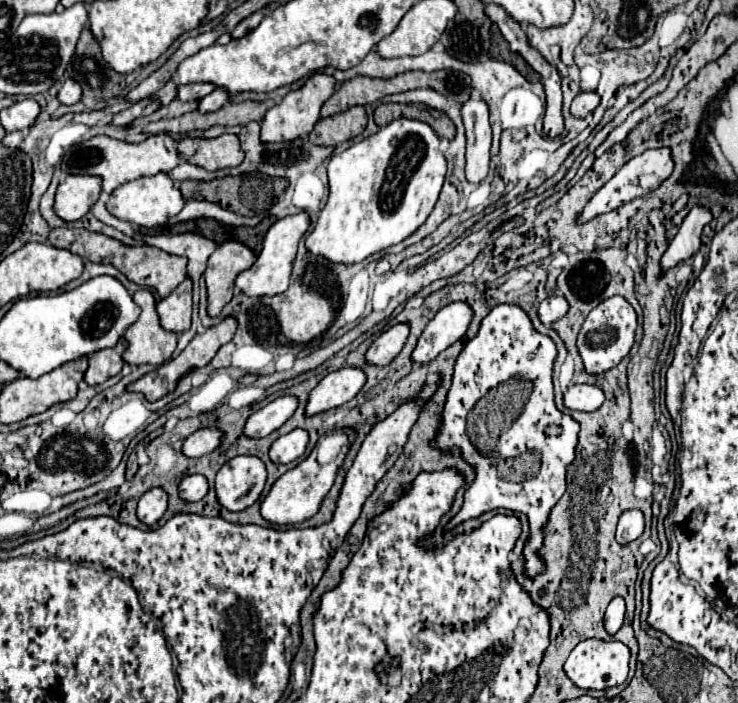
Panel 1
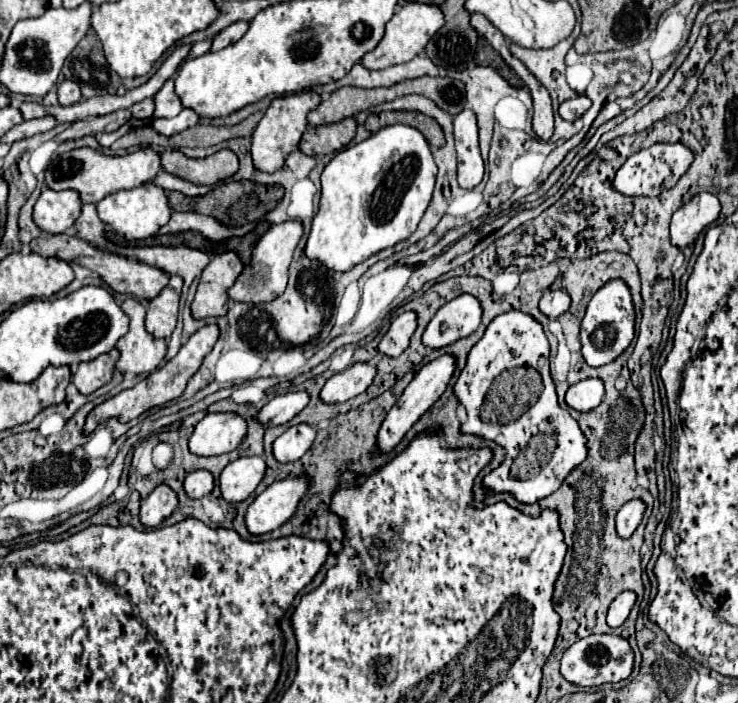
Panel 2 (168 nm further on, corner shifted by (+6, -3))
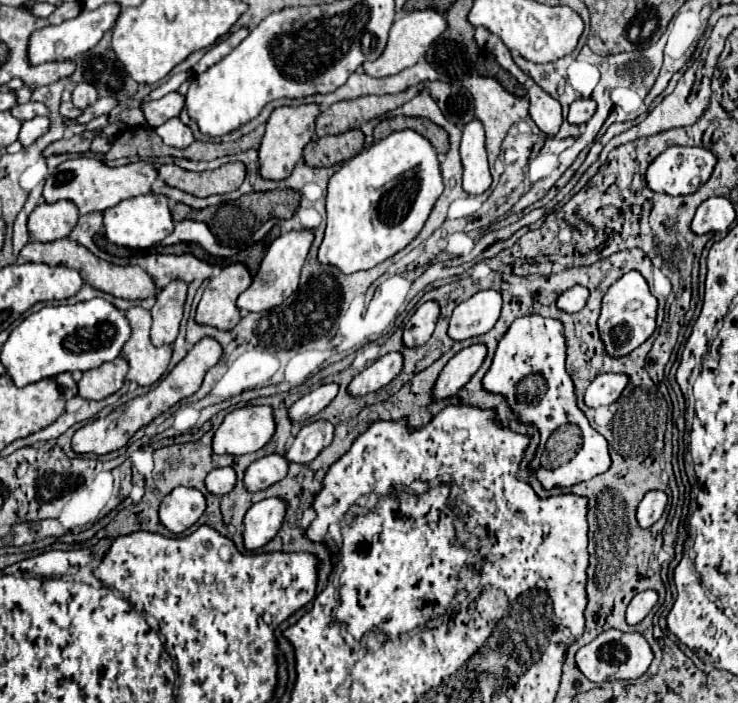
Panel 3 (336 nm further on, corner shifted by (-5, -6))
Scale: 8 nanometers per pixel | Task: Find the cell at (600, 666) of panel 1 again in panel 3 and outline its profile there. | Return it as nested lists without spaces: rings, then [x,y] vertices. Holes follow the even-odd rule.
[[[609,629],[603,631],[589,645],[581,647],[575,659],[577,659],[577,667],[589,681],[603,683],[613,679],[639,679],[651,665],[653,651],[641,633],[623,633],[619,629]]]

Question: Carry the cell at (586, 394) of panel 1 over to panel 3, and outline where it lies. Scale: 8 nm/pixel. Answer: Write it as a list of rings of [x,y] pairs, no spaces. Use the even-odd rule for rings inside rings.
[[[603,373],[597,375],[595,381],[585,391],[585,403],[593,409],[601,405],[611,405],[619,399],[623,389],[627,387],[629,377],[625,373]]]

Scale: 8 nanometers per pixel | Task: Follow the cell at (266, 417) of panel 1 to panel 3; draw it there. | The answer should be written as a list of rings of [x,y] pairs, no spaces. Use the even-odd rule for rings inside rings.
[[[325,383],[325,385],[317,387],[315,391],[303,395],[299,401],[295,401],[295,405],[289,409],[289,417],[297,423],[311,419],[313,415],[317,415],[321,409],[325,409],[335,399],[337,391],[339,391],[337,383]]]

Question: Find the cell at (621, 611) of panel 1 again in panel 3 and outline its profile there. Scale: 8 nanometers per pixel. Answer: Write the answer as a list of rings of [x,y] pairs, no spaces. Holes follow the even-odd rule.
[[[643,591],[643,593],[635,595],[627,607],[627,623],[637,625],[639,621],[643,621],[643,617],[653,609],[657,599],[659,599],[657,591]]]

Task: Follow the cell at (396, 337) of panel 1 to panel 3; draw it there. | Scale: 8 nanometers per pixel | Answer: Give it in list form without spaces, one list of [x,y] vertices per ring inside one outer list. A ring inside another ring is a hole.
[[[435,301],[423,303],[415,311],[415,315],[409,319],[409,323],[405,325],[405,333],[403,333],[405,345],[419,347],[419,345],[427,343],[435,329],[437,319],[439,319],[439,303],[435,303]]]

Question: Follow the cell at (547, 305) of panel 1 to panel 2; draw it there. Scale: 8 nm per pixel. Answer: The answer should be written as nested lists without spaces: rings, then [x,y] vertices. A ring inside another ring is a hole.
[[[546,290],[540,298],[540,312],[548,318],[558,318],[570,306],[570,296],[564,290]]]

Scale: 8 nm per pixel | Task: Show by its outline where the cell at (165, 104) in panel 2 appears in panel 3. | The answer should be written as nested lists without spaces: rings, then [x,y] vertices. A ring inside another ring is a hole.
[[[173,91],[173,93],[165,95],[165,97],[161,97],[161,99],[143,101],[139,105],[139,109],[143,111],[143,115],[145,115],[145,119],[147,119],[147,123],[151,127],[159,127],[165,121],[177,117],[181,113],[183,105],[185,105],[185,97],[179,95],[177,91]]]

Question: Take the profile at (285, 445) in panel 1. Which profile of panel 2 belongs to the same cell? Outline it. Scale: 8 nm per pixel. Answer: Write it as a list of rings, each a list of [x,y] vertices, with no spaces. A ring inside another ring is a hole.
[[[308,424],[290,426],[282,436],[274,442],[274,458],[282,464],[294,462],[306,454],[306,450],[312,446],[316,436],[316,430]]]

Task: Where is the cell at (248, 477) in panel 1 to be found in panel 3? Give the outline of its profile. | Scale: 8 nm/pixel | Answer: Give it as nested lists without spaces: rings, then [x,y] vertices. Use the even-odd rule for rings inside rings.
[[[265,455],[249,465],[245,473],[245,487],[249,491],[261,491],[287,477],[289,461],[283,455]]]

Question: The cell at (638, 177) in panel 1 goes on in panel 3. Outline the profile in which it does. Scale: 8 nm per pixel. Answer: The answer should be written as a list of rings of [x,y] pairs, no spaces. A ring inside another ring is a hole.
[[[669,147],[663,151],[647,169],[647,185],[649,189],[657,193],[667,195],[691,195],[695,193],[703,183],[709,181],[713,169],[715,169],[717,157],[704,147]]]

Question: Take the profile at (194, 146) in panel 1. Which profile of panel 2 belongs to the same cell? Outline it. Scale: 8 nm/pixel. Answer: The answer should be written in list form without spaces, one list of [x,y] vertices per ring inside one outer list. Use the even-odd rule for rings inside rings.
[[[228,148],[206,158],[188,158],[180,150],[164,150],[160,158],[166,172],[194,184],[216,184],[234,176],[238,168],[238,156]]]

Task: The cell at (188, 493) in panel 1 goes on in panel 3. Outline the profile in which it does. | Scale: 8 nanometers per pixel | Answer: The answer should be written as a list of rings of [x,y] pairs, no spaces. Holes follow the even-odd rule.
[[[221,467],[221,469],[213,469],[207,479],[205,479],[205,485],[207,489],[213,493],[213,495],[227,495],[229,491],[233,491],[237,483],[237,475],[235,475],[235,469],[233,467]]]

